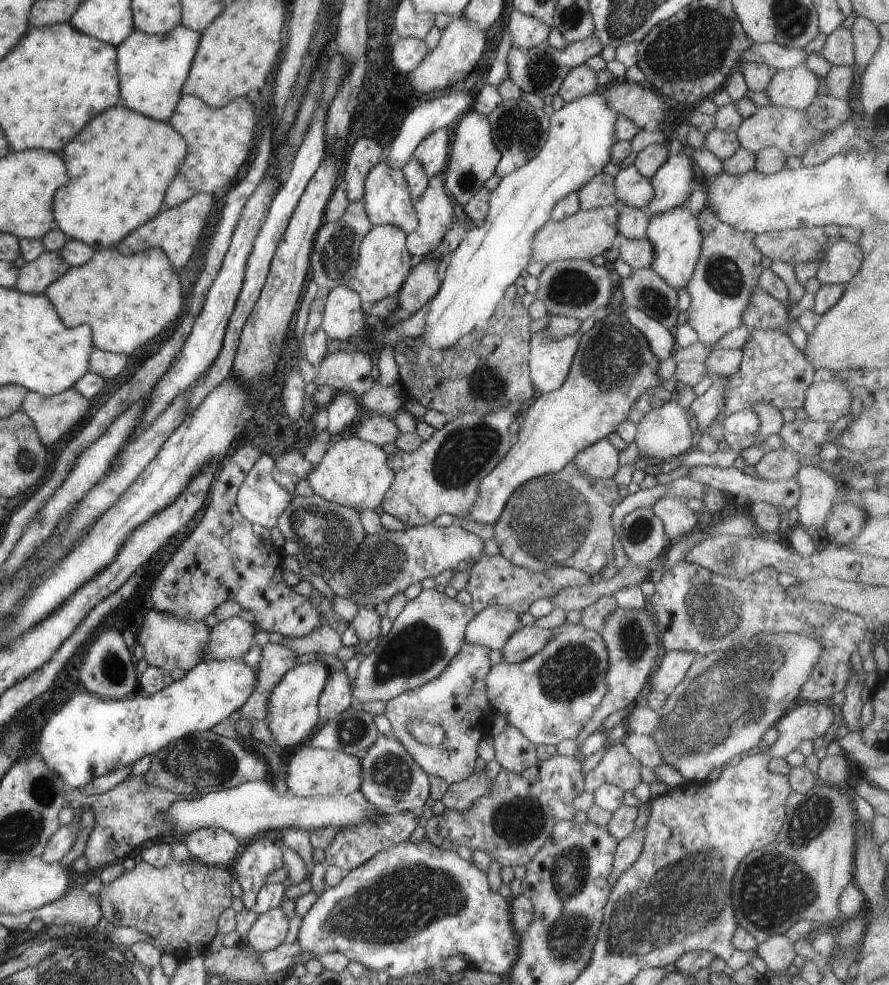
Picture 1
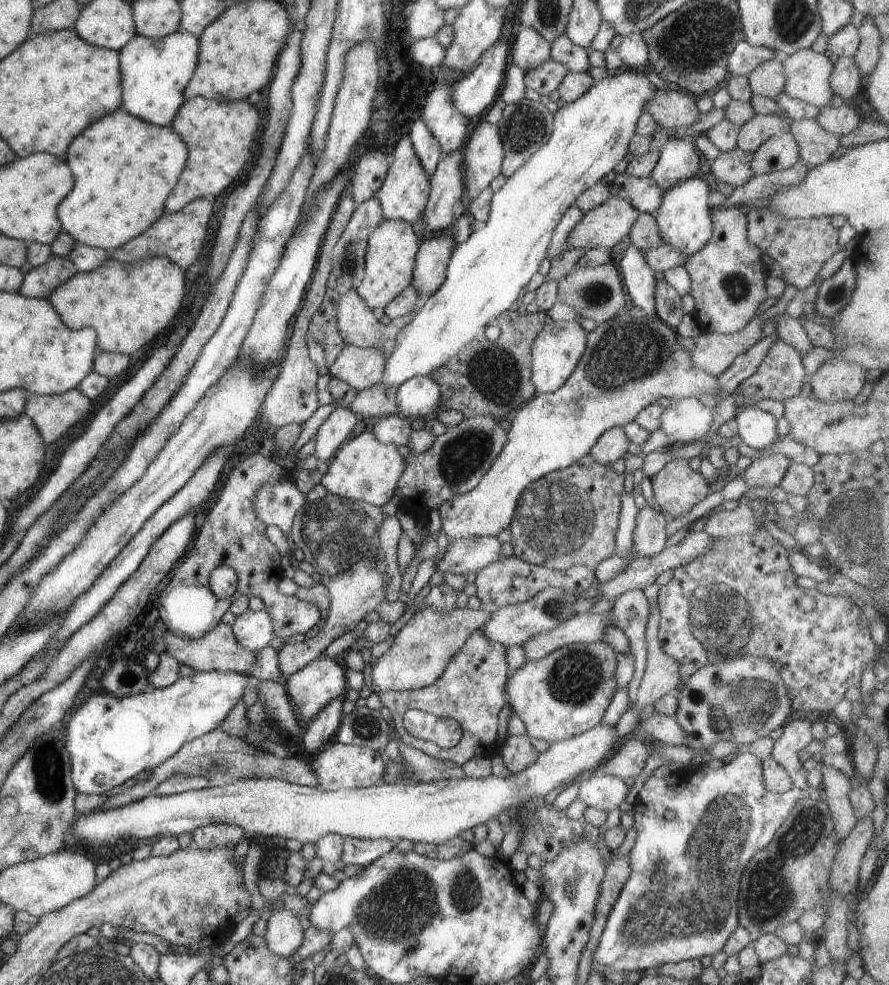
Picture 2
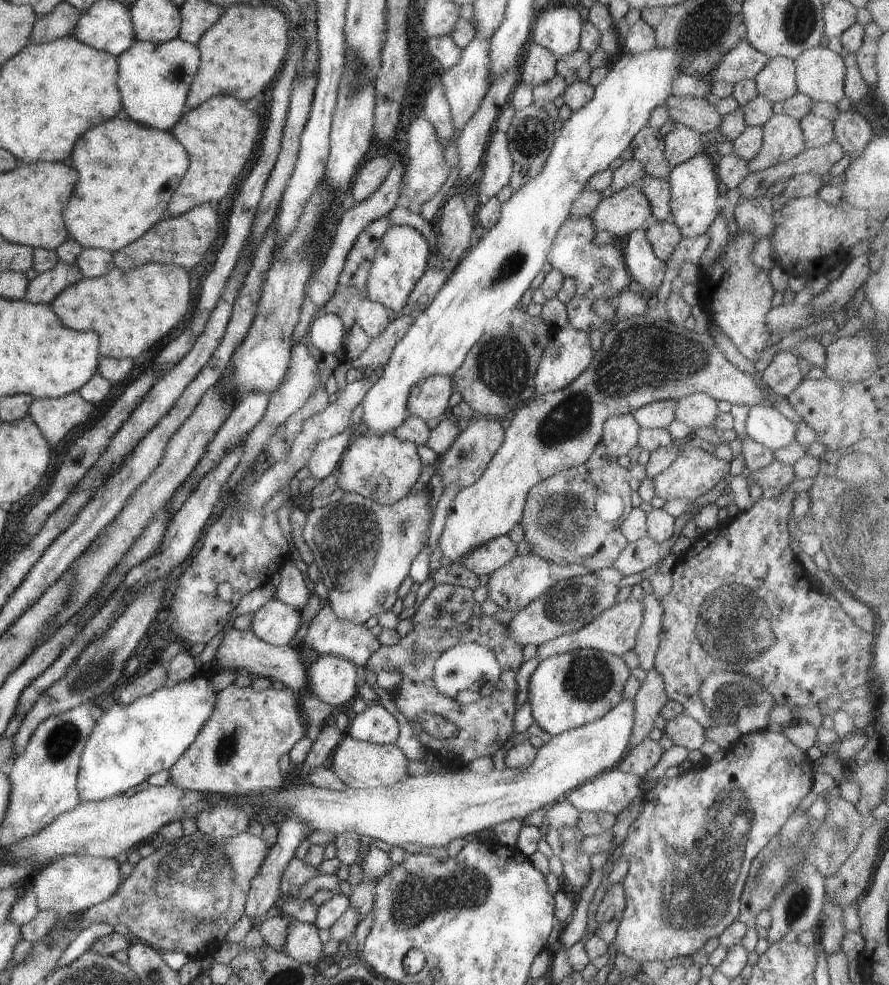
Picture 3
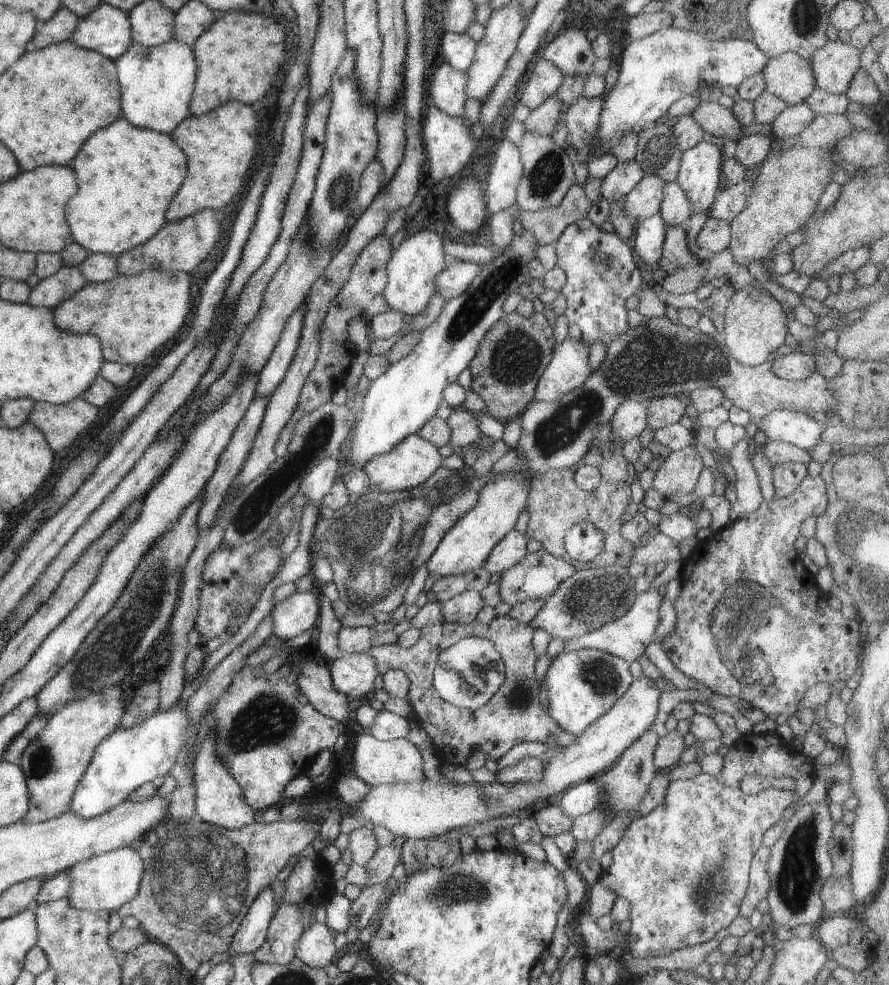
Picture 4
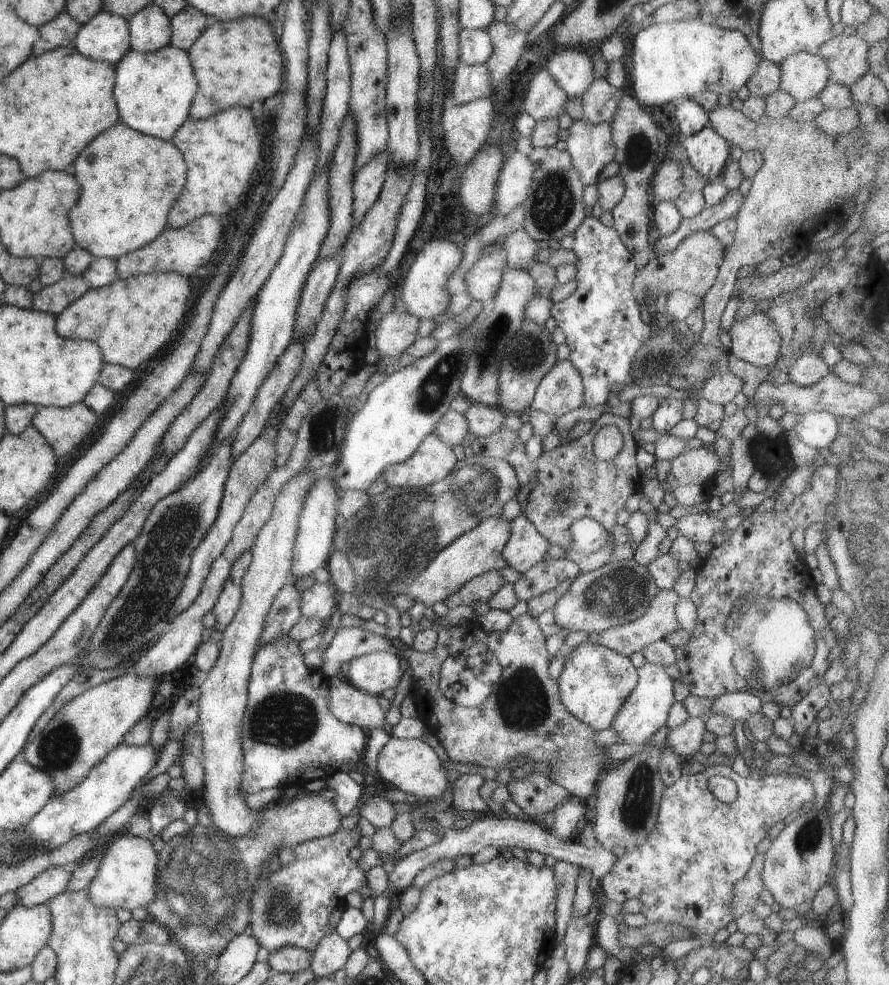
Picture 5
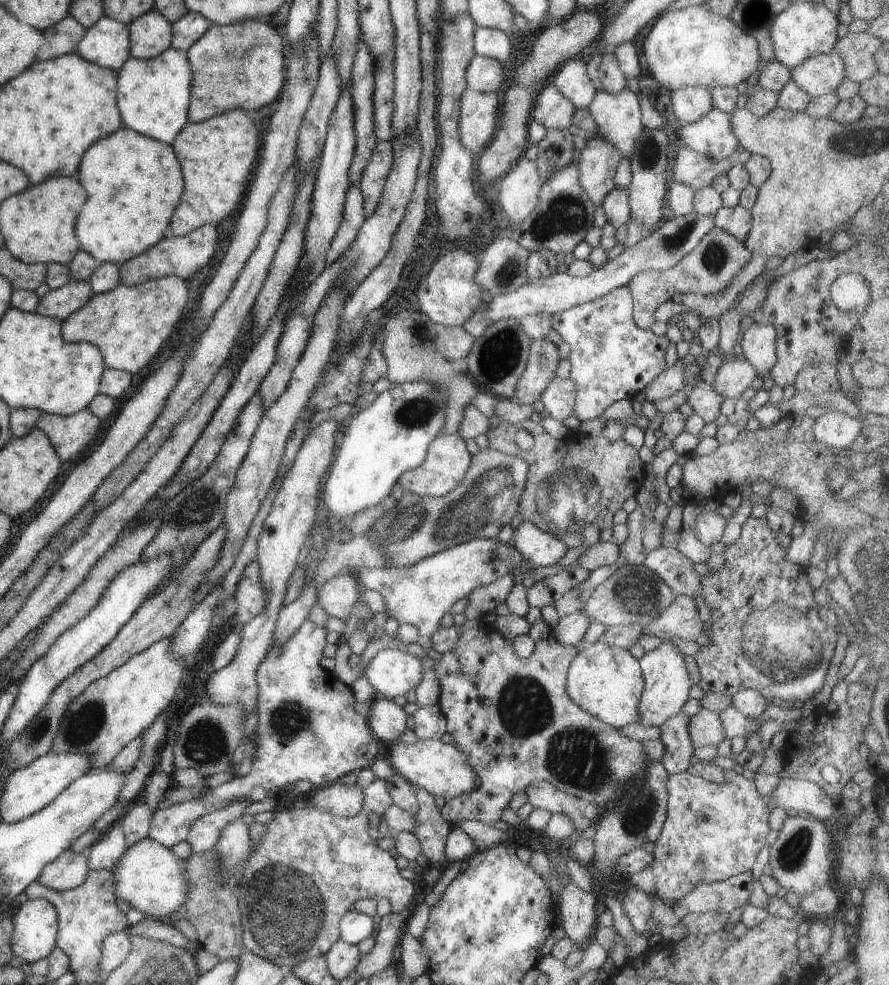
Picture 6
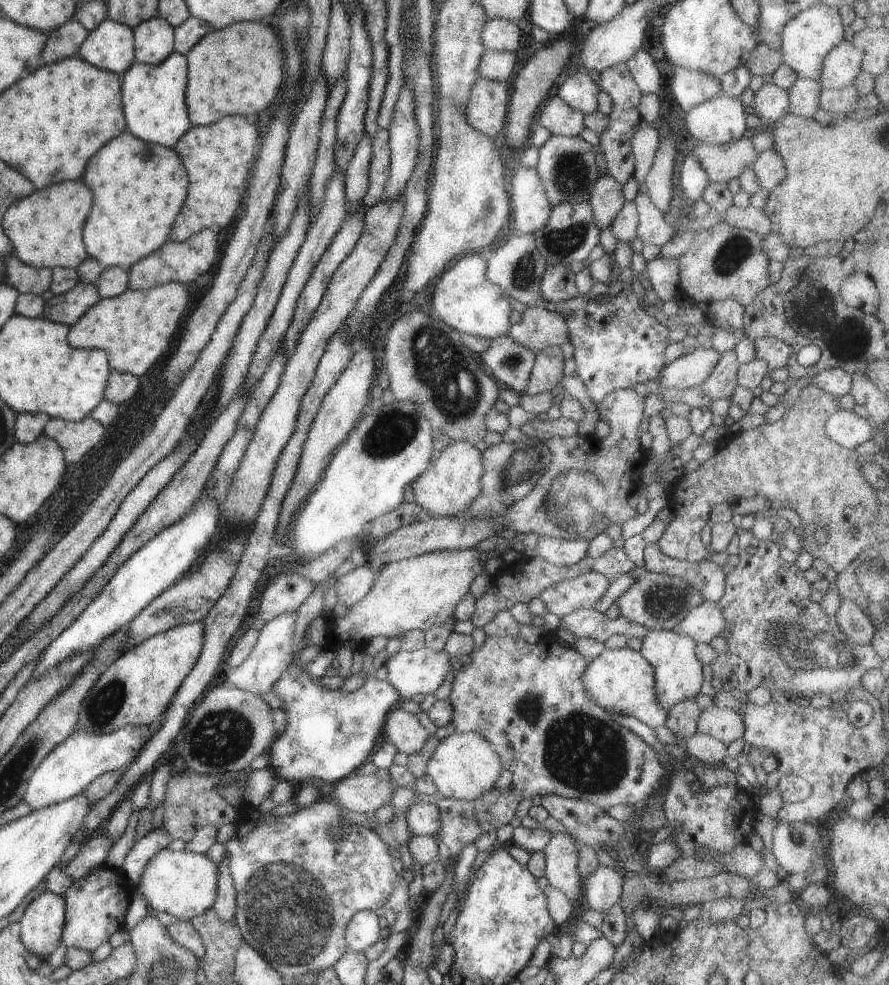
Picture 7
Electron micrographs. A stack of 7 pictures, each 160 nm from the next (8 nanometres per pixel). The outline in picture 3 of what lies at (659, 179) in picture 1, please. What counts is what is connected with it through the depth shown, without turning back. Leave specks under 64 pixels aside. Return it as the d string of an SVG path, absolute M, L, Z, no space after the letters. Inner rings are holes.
M678 124L665 137L665 159L671 170L694 158L702 149L701 133Z

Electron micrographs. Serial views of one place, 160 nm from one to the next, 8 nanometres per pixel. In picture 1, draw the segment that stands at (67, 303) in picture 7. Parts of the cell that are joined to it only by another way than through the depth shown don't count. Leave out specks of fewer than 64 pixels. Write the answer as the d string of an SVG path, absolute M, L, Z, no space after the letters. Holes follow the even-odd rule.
M44 251L19 268L16 288L23 293L44 293L46 288L69 270L57 252Z

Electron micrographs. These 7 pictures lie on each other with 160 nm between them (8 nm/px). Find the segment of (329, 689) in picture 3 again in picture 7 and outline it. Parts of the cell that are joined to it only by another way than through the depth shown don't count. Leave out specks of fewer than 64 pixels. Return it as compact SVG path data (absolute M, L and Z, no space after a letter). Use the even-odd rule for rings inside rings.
M424 646L415 651L399 649L394 655L383 658L382 666L386 667L387 679L400 696L410 700L416 694L433 694L440 687L451 666L450 656L444 650L435 651Z

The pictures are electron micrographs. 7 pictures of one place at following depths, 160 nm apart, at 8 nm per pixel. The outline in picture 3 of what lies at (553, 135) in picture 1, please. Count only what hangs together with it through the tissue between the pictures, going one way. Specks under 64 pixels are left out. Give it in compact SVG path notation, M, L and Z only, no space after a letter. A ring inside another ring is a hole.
M656 46L641 55L621 51L612 60L606 76L595 87L594 96L584 106L572 111L570 117L562 123L543 169L501 203L498 222L484 233L477 246L473 246L458 261L448 280L434 300L431 300L430 306L416 317L406 334L394 345L382 374L363 398L363 419L369 433L392 434L410 416L407 400L412 386L429 376L450 377L462 366L467 352L478 342L487 323L499 313L519 307L524 292L542 271L543 264L546 264L553 240L569 217L572 203L587 188L588 181L594 174L608 169L616 158L621 157L638 131L648 125L651 112L672 95L672 80L682 73L682 63L683 59L674 49Z

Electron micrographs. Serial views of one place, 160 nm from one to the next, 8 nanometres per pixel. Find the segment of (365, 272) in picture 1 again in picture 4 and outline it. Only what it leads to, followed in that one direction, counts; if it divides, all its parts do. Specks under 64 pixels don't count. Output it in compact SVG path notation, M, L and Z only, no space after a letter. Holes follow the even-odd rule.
M421 229L408 233L398 248L393 250L390 260L387 260L385 266L387 283L385 291L382 292L390 309L404 313L409 319L424 311L428 300L435 294L436 275L445 269L449 261L448 255L444 253L442 247L442 242L446 237Z

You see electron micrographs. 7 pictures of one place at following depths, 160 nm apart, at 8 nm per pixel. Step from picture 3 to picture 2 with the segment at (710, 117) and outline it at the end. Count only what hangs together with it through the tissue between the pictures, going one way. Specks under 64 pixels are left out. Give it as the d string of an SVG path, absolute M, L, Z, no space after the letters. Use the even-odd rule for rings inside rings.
M675 87L669 90L659 90L657 89L656 94L654 94L654 100L650 98L644 106L644 113L650 112L650 116L654 116L654 120L658 122L658 125L664 128L677 128L680 133L684 128L692 126L697 122L700 111L696 106L698 98L694 97L688 92L681 91Z

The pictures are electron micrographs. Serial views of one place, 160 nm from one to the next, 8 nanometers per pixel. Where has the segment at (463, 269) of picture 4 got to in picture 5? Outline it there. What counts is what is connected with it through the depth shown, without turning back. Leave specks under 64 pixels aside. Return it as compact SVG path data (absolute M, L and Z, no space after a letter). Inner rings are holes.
M501 244L486 250L464 275L466 290L471 299L489 301L501 283L502 270L509 268L507 252Z

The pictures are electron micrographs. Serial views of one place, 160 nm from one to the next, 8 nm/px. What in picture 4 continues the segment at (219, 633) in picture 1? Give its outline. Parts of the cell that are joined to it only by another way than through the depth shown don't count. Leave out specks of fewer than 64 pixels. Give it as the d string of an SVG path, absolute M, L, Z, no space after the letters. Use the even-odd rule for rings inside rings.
M316 591L288 596L284 601L273 605L271 620L273 634L281 641L300 636L309 628L319 624L320 606Z

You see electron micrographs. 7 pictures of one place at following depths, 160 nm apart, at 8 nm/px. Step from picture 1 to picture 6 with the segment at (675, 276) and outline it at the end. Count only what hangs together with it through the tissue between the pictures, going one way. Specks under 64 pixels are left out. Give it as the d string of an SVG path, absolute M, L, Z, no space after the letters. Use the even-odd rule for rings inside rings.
M713 108L706 116L693 123L684 123L678 135L686 147L715 161L732 158L740 144L730 126L731 116Z

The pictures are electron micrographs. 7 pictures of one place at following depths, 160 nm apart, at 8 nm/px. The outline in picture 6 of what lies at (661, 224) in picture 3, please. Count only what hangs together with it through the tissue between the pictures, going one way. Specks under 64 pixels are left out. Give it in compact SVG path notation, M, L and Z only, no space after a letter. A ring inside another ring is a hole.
M715 226L678 264L663 271L642 271L627 282L626 285L632 295L634 322L640 328L651 330L655 320L654 313L663 302L675 300L676 296L684 293L702 296L720 294L730 283L733 283L733 278L738 277L739 268L742 268L751 258L751 252L741 240Z

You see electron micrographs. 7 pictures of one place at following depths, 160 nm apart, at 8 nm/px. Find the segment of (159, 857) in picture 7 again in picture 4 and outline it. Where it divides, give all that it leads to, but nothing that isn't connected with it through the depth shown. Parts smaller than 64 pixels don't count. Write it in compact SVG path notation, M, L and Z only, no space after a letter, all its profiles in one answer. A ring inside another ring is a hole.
M126 846L76 863L68 870L71 876L71 887L66 896L69 905L81 911L92 912L112 912L120 908L140 892L145 865L146 861L140 859L136 846Z

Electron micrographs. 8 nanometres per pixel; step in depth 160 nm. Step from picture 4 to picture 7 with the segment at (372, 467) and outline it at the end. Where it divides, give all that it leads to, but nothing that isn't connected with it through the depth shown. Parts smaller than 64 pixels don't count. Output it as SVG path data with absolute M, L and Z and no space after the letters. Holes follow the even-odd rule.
M454 441L446 445L438 456L414 482L411 482L414 500L428 517L453 516L458 511L469 508L469 504L481 493L483 460L481 452L466 441Z

